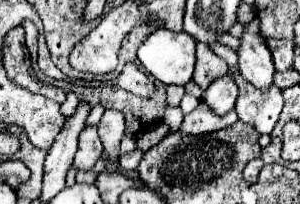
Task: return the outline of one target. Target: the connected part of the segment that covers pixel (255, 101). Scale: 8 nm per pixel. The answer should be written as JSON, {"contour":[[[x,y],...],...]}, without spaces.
{"contour":[[[232,71],[232,77],[240,89],[236,101],[238,119],[254,127],[258,133],[272,133],[284,105],[280,87],[270,85],[268,91],[260,91],[254,85],[250,85],[240,73]]]}

